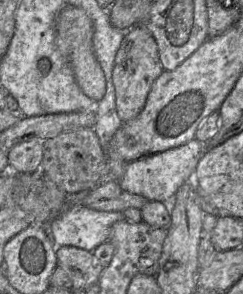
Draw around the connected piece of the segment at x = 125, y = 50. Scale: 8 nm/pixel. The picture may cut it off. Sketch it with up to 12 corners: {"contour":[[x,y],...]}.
{"contour":[[141,24],[127,30],[112,70],[122,123],[144,108],[163,71]]}

